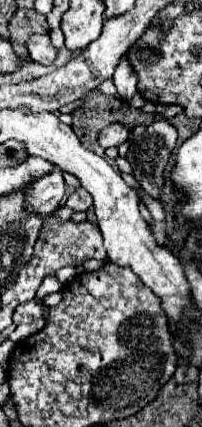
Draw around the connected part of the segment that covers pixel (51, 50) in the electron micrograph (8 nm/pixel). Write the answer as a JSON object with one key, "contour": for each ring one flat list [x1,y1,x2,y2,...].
{"contour":[[33,35,29,41,29,55,35,63,41,63,41,65,51,65,55,59,57,59,57,49,53,47,49,35]]}

